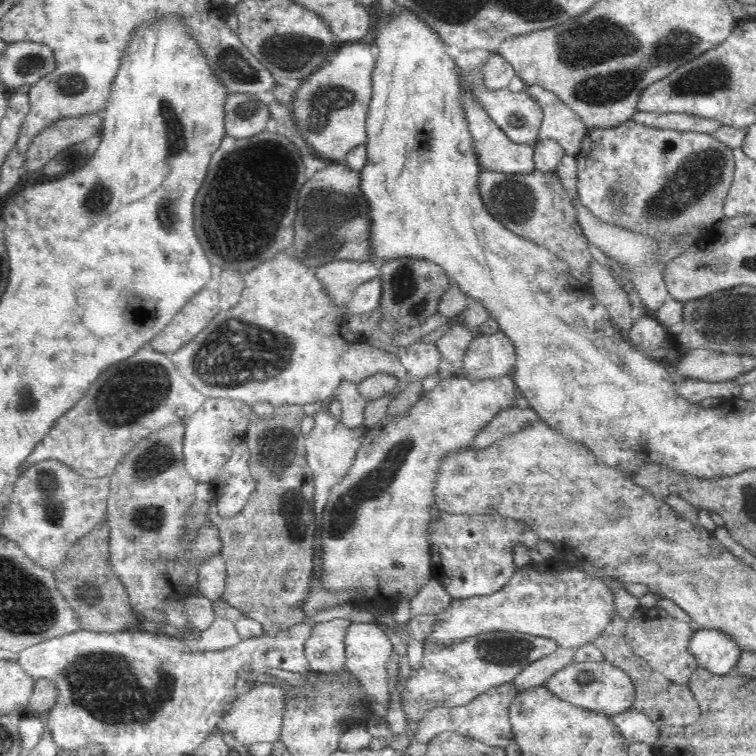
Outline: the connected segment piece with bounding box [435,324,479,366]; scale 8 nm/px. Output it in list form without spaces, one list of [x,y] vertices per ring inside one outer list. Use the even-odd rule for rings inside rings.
[[[458,324],[450,327],[445,335],[435,343],[443,360],[457,366],[463,360],[470,343],[478,334],[479,331],[476,328],[468,328],[464,324]]]

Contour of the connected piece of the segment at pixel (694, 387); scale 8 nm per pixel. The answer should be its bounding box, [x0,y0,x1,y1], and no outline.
[677,378,742,403]

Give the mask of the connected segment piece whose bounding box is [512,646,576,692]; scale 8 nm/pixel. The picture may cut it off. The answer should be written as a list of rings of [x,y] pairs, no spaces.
[[[558,647],[552,654],[532,662],[512,681],[518,692],[543,685],[547,678],[574,660],[576,649]]]

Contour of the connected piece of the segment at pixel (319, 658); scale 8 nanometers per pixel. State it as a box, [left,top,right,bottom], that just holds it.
[304,618,350,673]

